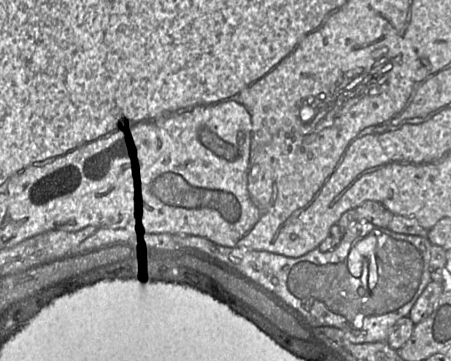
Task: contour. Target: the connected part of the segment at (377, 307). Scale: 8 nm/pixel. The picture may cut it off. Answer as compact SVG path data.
M355 221L345 230L340 243L331 251L323 252L318 248L300 257L287 257L264 250L227 247L218 245L209 239L188 234L171 234L161 230L147 228L98 228L94 234L78 244L72 253L105 244L126 245L163 245L166 248L194 247L212 255L226 264L276 292L287 303L298 309L313 327L333 326L345 331L347 338L353 343L370 343L386 341L390 329L409 313L432 281L430 275L430 249L433 244L428 237L395 233L389 228L374 226L369 222Z

